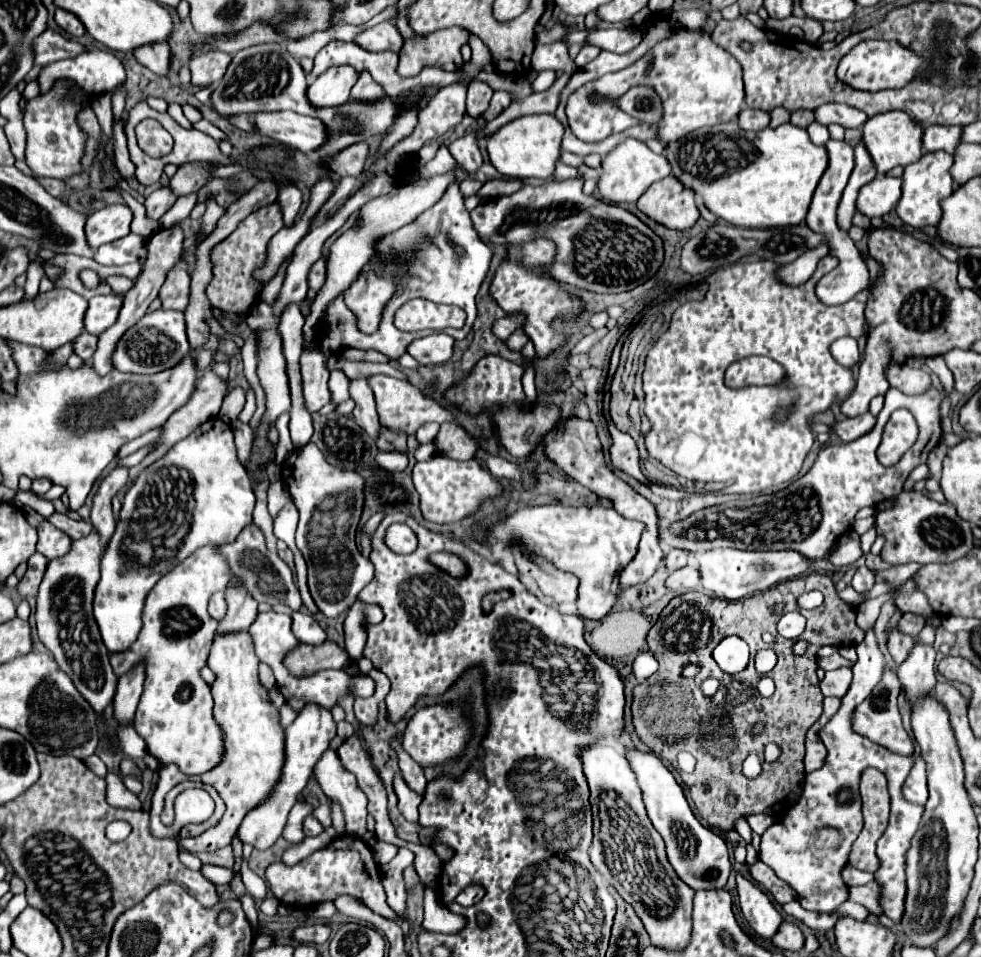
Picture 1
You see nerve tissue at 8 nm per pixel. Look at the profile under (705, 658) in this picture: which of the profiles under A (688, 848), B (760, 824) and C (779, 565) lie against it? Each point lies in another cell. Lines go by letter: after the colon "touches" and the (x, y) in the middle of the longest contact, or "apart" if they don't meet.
A: touches (709, 826)
B: touches (759, 813)
C: touches (752, 594)

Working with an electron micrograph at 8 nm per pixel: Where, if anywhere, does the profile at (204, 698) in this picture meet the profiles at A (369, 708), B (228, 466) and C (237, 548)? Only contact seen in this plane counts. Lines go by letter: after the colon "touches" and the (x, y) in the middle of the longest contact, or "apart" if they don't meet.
A: apart
B: touches (154, 585)
C: touches (226, 559)

